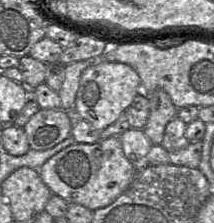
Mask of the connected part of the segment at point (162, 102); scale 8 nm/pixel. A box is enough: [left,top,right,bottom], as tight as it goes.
[142,90,178,145]

